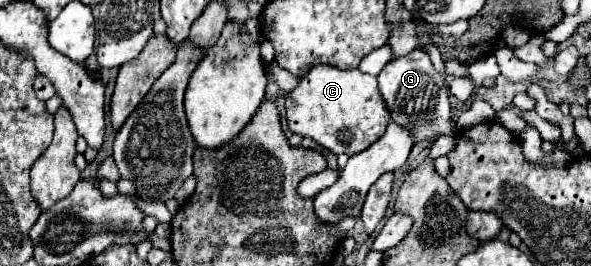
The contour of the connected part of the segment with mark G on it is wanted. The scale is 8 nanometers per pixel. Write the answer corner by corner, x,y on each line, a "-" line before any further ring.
424,50
408,52
388,62
378,74
378,88
388,104
392,120
414,132
416,142
434,140
444,134
452,134
452,116
448,104
448,90
442,76
434,70
430,56

